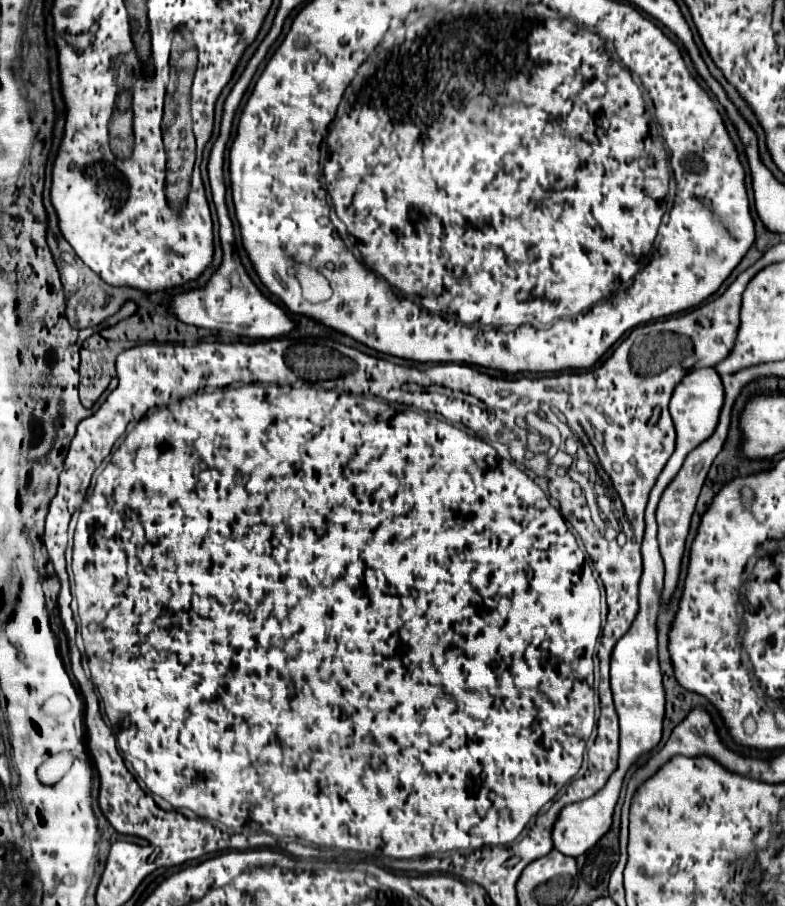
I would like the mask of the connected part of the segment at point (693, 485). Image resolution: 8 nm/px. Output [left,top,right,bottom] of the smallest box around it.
[656,440,724,600]

